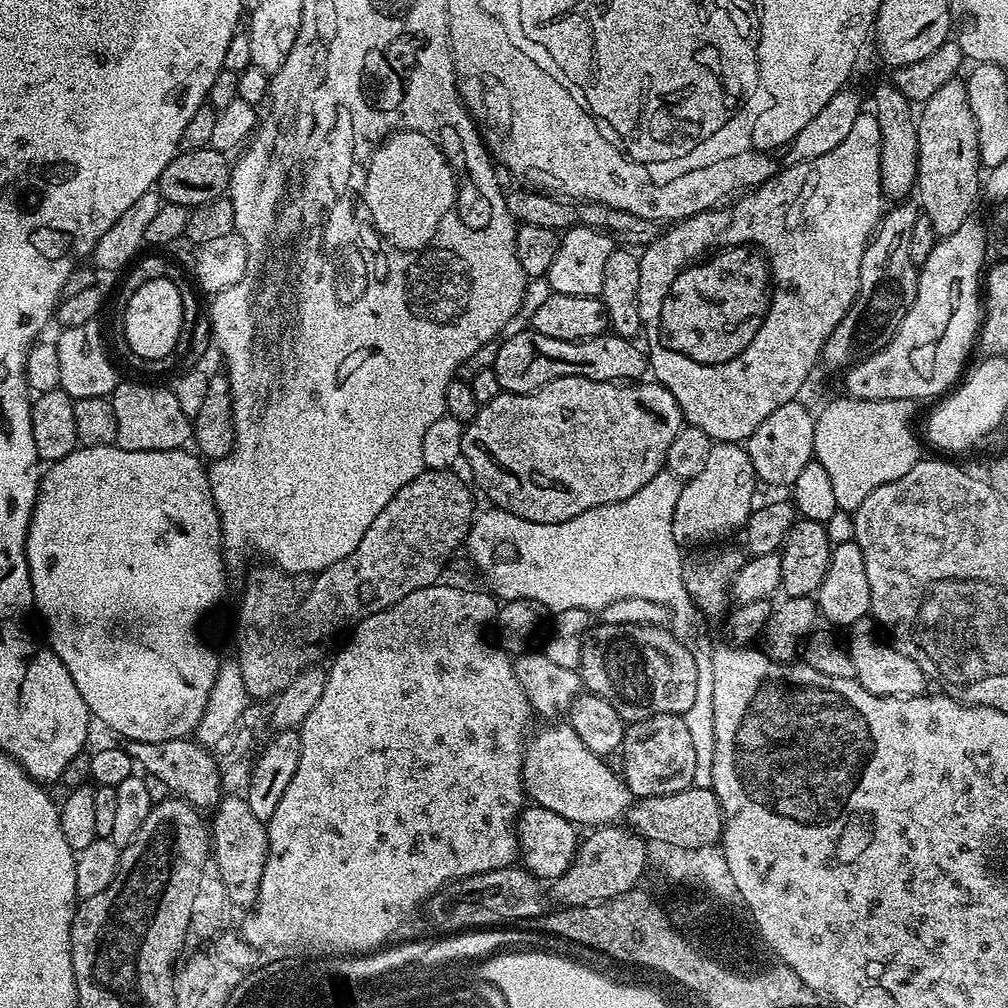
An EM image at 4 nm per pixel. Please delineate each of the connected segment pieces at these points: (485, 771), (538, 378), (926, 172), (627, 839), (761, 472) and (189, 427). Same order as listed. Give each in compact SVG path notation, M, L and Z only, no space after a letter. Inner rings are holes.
M437 582L422 590L414 590L414 594L406 594L406 598L394 606L378 614L370 614L352 629L347 637L348 645L337 654L332 669L327 669L321 698L298 727L298 770L294 770L294 778L290 778L286 794L278 798L278 806L266 822L269 852L262 872L260 893L252 912L256 913L246 917L239 928L243 940L253 950L267 944L276 948L296 948L301 944L304 948L317 948L315 951L320 954L374 952L393 939L391 936L415 914L419 904L421 907L447 884L517 863L516 822L526 804L524 745L529 731L528 716L533 715L533 710L522 686L518 686L510 656L508 660L502 649L495 648L488 641L488 631L498 620L498 600L495 595L484 592L455 589Z
M535 330L527 331L516 332L513 336L505 335L499 341L500 349L492 369L496 371L500 387L505 392L537 392L546 386L546 382L567 376L636 382L646 372L645 349L641 345L639 348L637 341L627 336L605 334L589 340L563 340L549 338L547 334L538 334Z
M963 79L946 82L942 90L930 94L922 106L918 130L918 174L915 191L923 215L930 218L933 237L949 236L973 215L972 207L982 196L982 165L979 158L978 130L970 110Z
M600 826L588 837L579 841L576 855L573 856L568 869L560 875L551 885L552 892L560 899L561 905L573 908L583 904L597 904L620 896L624 891L622 882L632 884L643 876L646 870L643 867L643 857L646 851L645 839L637 834L631 827L616 828L620 826Z
M799 399L786 402L786 406L778 406L774 414L769 414L754 430L754 434L746 441L748 457L756 471L757 481L768 484L795 484L798 474L814 458L814 432L817 417Z
M120 382L110 399L118 421L115 447L119 450L174 450L184 448L187 440L189 443L193 439L193 421L182 414L182 406L178 406L178 398L174 398L171 387Z

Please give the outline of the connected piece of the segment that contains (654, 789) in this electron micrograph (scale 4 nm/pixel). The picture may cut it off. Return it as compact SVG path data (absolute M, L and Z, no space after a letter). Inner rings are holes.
M662 714L631 721L624 730L623 756L622 778L633 797L678 794L678 790L693 787L694 745L683 716Z

